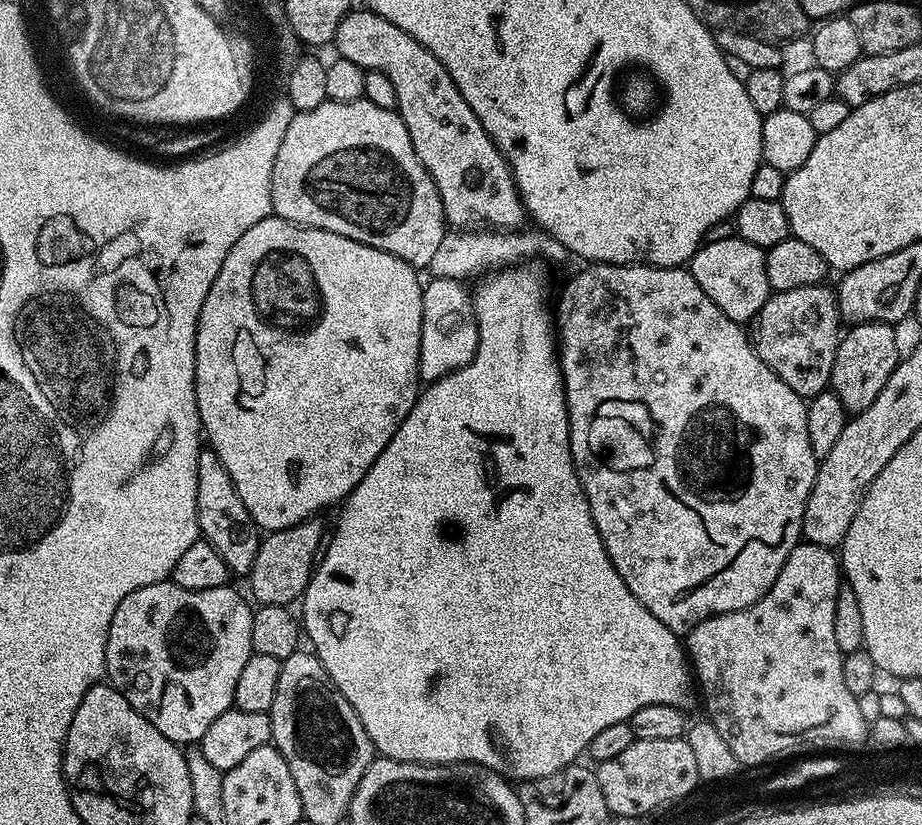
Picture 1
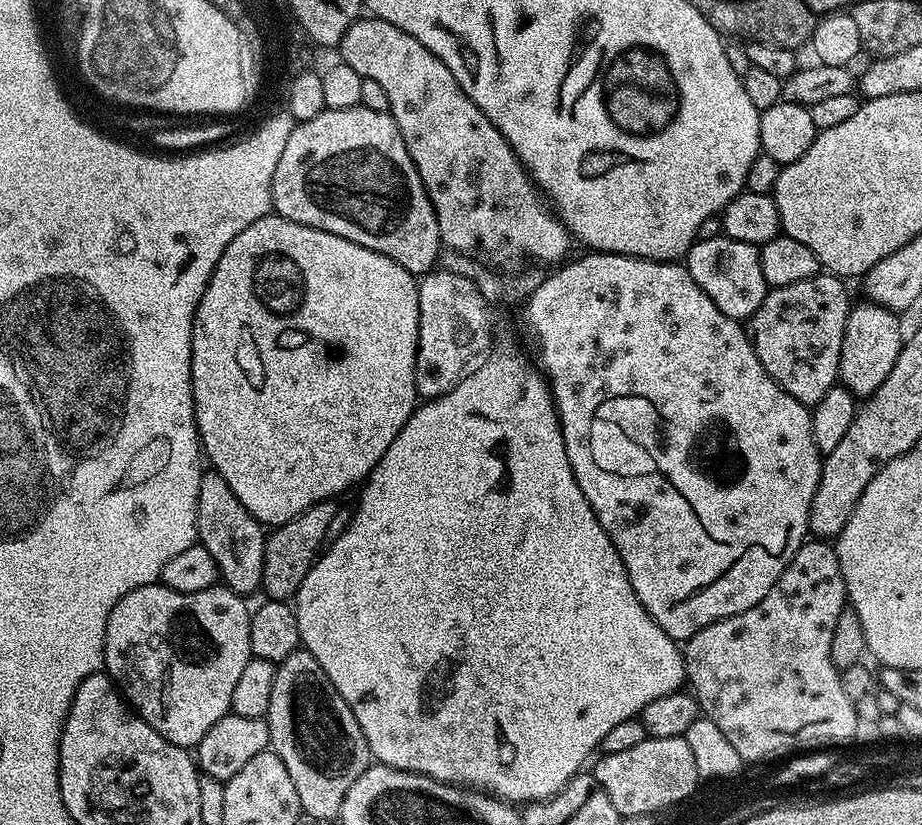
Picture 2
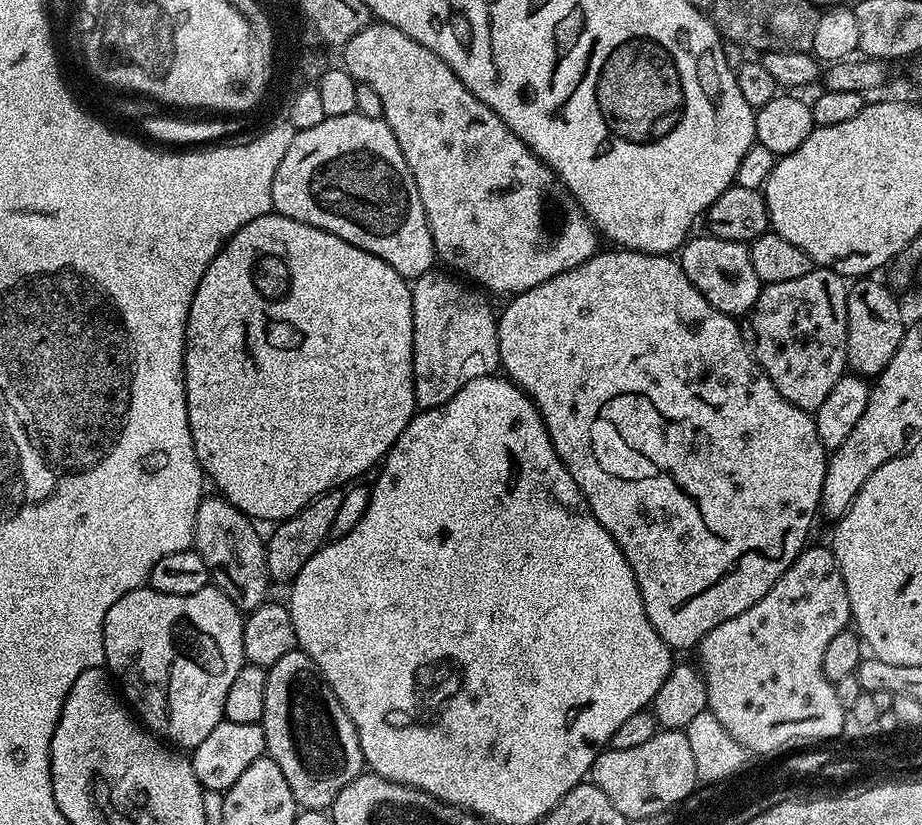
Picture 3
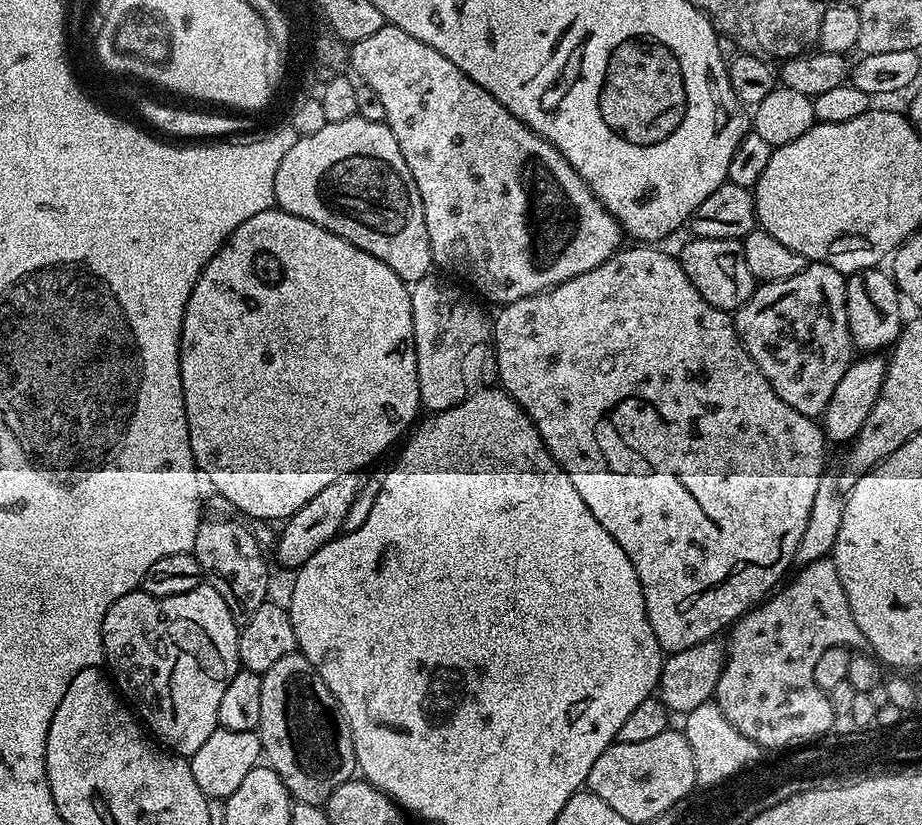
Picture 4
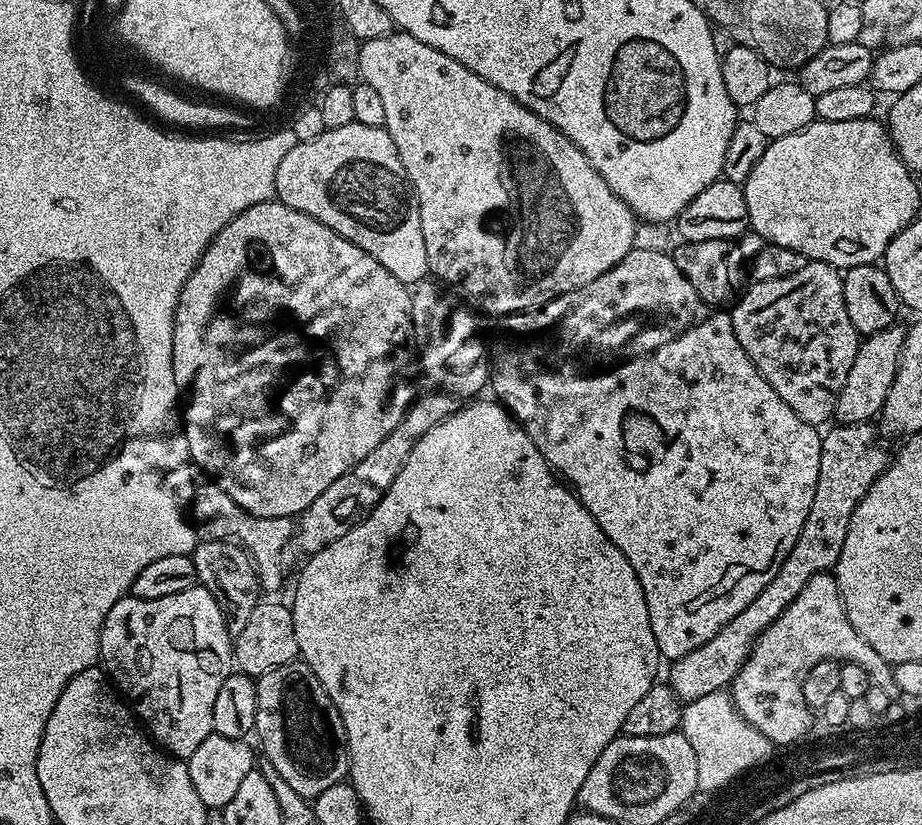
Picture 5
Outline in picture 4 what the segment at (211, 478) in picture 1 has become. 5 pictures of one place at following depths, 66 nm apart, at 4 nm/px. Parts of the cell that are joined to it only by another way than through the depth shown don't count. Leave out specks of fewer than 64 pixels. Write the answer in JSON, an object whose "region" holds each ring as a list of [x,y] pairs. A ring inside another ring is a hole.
{"region":[[[201,519],[194,538],[191,553],[196,557],[203,579],[222,594],[222,602],[230,606],[232,617],[240,626],[250,622],[250,618],[254,618],[256,611],[269,599],[268,564],[264,561],[263,550],[255,531],[236,520]]]}

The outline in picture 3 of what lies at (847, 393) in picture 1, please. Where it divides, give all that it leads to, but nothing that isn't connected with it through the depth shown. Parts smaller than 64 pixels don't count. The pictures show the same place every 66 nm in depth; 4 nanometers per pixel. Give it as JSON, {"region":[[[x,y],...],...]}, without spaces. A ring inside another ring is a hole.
{"region":[[[860,278],[849,287],[848,301],[846,302],[846,354],[848,368],[857,376],[875,378],[880,375],[894,358],[894,350],[902,342],[906,331],[906,319],[893,289],[887,283],[883,284],[876,278]]]}

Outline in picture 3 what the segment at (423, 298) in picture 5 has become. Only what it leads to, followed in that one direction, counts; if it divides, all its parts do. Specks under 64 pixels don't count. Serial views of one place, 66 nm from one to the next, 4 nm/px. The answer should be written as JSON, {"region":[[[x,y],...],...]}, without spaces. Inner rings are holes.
{"region":[[[433,270],[412,284],[412,377],[416,405],[422,410],[444,405],[467,382],[493,375],[499,369],[495,310],[481,291],[468,288],[467,283],[452,276]]]}

